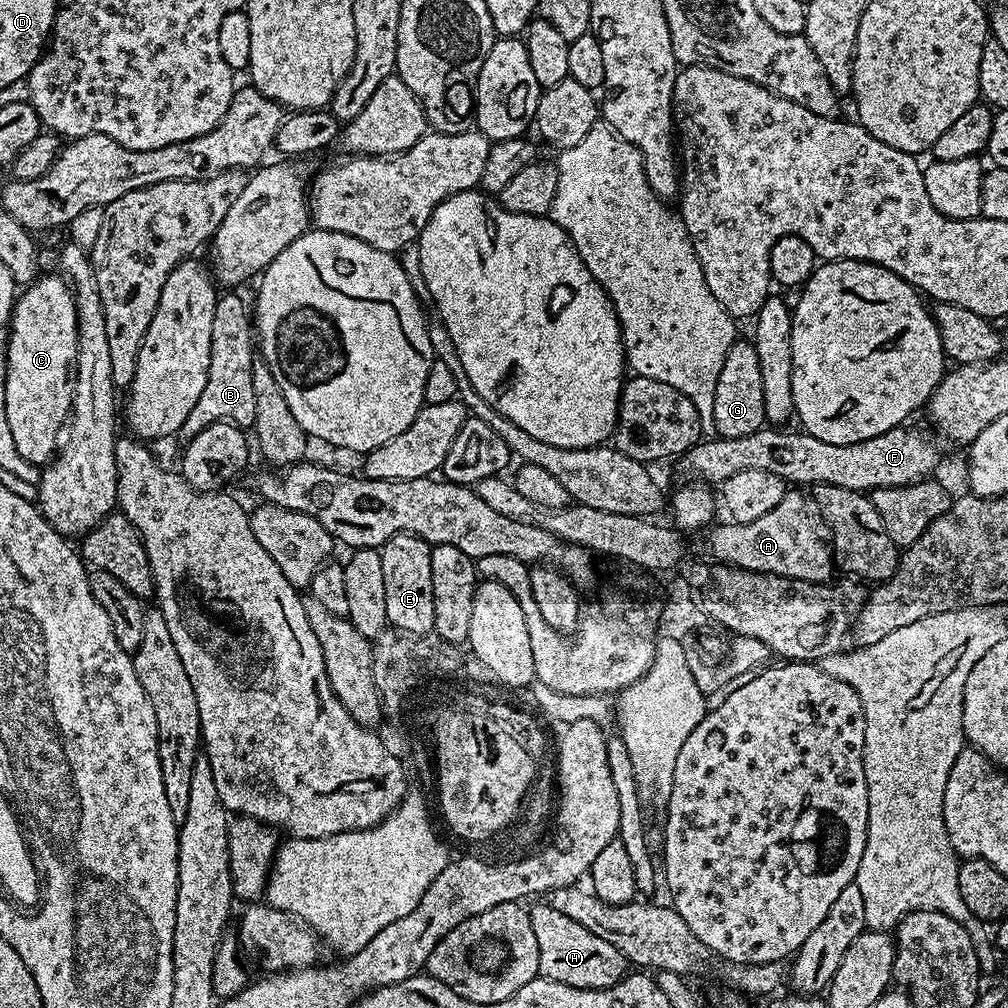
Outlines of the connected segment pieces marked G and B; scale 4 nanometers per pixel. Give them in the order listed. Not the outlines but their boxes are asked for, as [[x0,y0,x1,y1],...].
[[714,338,766,438],[178,295,255,442]]

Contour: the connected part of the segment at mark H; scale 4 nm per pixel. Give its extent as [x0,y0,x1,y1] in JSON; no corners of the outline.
[528,903,624,988]

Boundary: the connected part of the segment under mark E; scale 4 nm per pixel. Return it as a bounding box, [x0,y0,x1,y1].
[378,532,434,636]

